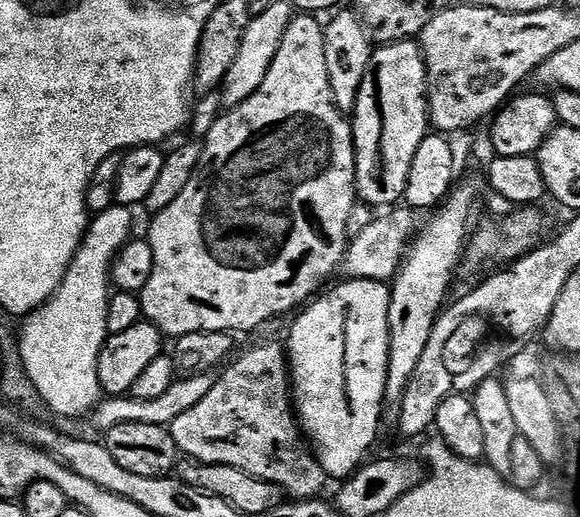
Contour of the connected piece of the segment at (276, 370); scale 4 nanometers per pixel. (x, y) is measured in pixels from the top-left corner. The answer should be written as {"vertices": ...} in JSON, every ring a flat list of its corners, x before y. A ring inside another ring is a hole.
{"vertices":[[258,345,247,353,240,353,217,374,212,391,208,391,192,411,184,411,184,415,168,427,179,454,191,461,236,467,236,471,244,471,256,479,272,483,290,499,309,501,317,498,321,494,318,492,328,484,328,478,324,467,320,467,313,455,292,404,287,350,278,345]]}

